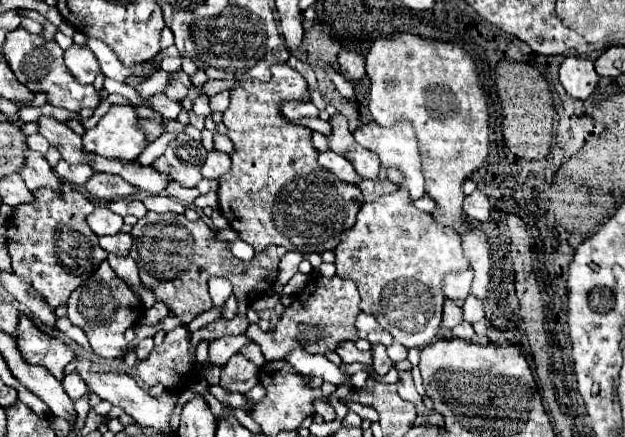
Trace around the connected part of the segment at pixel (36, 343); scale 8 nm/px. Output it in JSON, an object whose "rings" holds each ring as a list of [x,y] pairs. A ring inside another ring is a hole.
{"rings":[[[20,315],[16,343],[28,363],[46,367],[60,381],[64,379],[64,367],[74,359],[74,351],[62,339],[40,331],[26,315]]]}

